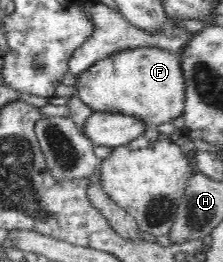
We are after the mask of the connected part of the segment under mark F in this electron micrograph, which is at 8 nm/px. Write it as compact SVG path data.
M138 47L95 62L77 76L75 89L94 112L128 114L149 127L166 124L183 114L186 79L179 54L158 47Z

